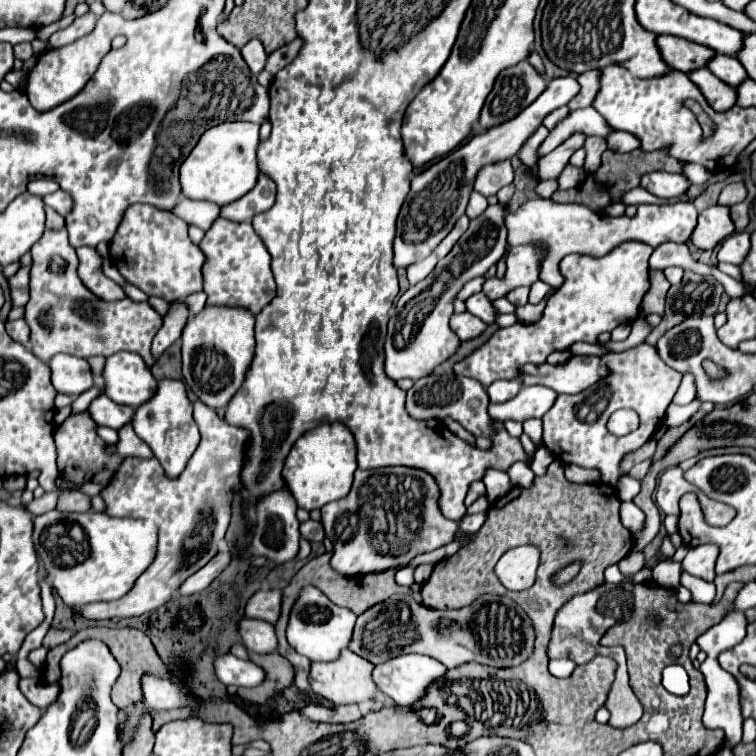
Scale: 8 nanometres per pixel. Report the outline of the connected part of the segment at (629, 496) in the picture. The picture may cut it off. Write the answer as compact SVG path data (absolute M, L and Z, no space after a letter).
M622 475L616 485L616 493L622 501L632 501L640 493L640 481L630 475Z

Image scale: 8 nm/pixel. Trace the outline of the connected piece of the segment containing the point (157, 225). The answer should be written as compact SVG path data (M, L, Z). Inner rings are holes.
M130 205L110 241L110 259L120 275L146 295L162 297L172 303L202 291L200 269L204 265L204 253L200 253L200 247L192 245L188 225L170 211L160 211L152 205Z

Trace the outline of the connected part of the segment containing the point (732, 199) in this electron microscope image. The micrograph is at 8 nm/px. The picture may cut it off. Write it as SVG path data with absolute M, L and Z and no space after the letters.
M740 181L740 183L728 183L728 185L722 189L718 203L720 203L720 205L736 205L736 203L744 201L746 195L748 195L748 189L746 189L746 185L744 185L742 181Z

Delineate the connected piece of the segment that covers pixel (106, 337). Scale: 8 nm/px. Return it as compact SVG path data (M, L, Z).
M48 229L42 239L30 249L32 269L30 269L30 301L26 303L24 319L30 327L32 353L50 361L58 353L74 357L110 357L118 351L136 351L152 367L150 345L158 329L162 327L162 315L158 315L148 303L136 303L124 299L118 303L106 303L96 299L80 281L76 267L78 257L74 247L68 243L66 229Z

